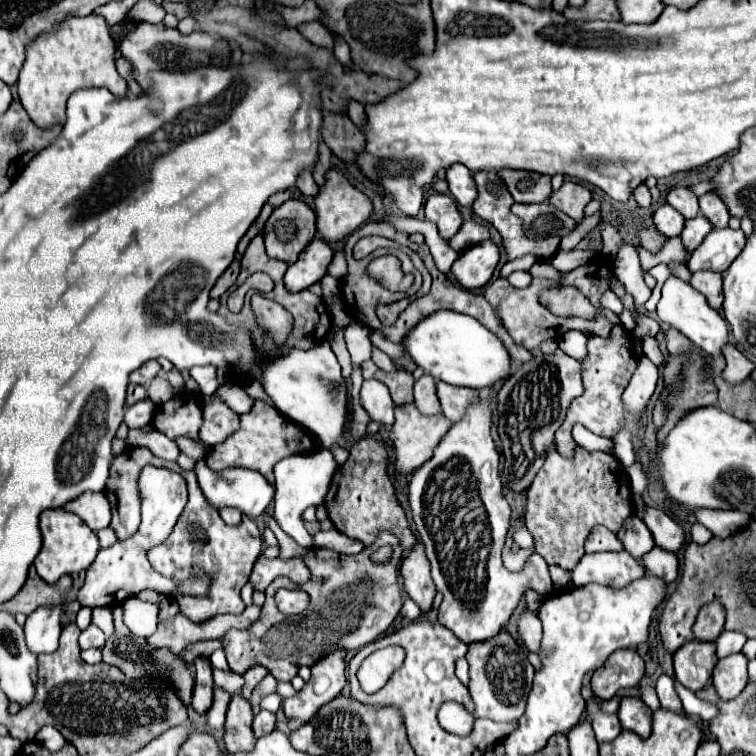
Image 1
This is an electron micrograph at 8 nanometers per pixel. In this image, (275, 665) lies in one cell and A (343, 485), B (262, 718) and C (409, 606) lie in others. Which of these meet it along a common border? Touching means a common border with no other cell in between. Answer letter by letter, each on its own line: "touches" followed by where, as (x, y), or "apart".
A: touches (390, 533)
B: apart
C: touches (401, 606)

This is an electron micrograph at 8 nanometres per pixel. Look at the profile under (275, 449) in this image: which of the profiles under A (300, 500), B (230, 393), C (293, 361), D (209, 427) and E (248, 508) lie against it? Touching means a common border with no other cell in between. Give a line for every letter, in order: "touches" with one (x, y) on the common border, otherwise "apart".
A: touches (291, 455)
B: touches (250, 410)
C: touches (299, 425)
D: touches (231, 433)
E: touches (240, 467)

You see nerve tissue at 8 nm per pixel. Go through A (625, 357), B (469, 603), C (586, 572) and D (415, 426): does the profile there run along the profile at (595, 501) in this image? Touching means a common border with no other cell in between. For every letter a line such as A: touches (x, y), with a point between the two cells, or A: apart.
A: touches (565, 455)
B: touches (542, 557)
C: touches (577, 561)
D: apart

